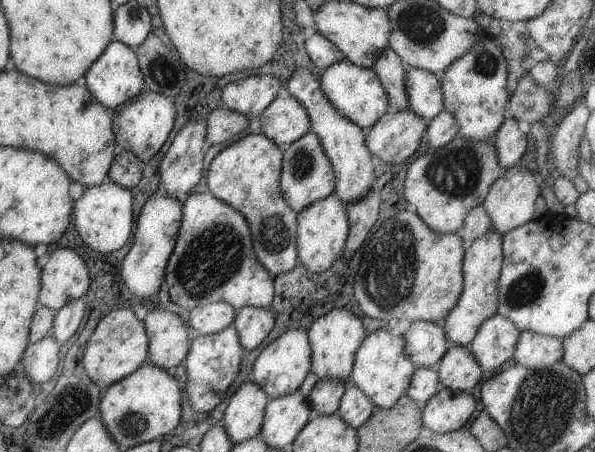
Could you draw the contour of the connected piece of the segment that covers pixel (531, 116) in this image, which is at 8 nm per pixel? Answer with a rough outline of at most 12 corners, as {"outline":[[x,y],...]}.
{"outline":[[528,71],[508,100],[506,116],[539,122],[555,94],[532,82]]}

